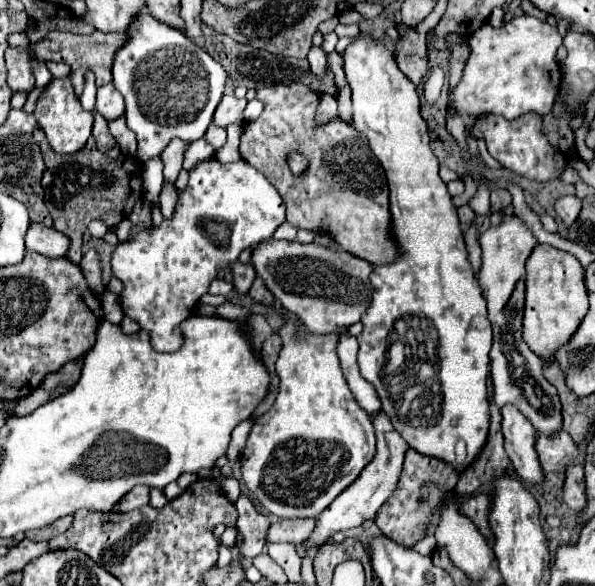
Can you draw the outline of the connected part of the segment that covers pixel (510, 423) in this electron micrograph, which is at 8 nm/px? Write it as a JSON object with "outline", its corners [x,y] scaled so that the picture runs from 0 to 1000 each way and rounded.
{"outline":[[[852,691],[842,698],[845,722],[842,735],[849,742],[849,770],[859,783],[859,794],[869,811],[876,811],[886,824],[906,828],[916,817],[916,807],[906,794],[906,780],[899,770],[903,735],[896,725],[876,708],[876,701],[862,698],[862,691]]]}

